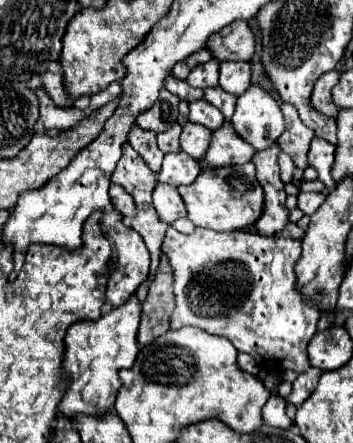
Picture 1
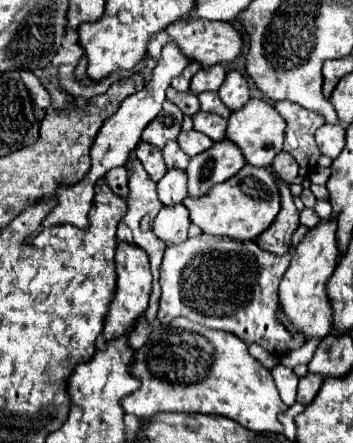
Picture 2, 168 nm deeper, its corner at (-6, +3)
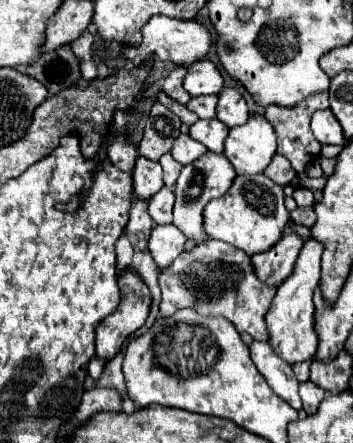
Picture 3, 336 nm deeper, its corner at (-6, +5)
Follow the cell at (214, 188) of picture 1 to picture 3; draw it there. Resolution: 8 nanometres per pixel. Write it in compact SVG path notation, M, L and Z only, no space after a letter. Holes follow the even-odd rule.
M262 173L256 177L236 177L230 191L220 199L212 199L204 209L204 231L212 239L230 243L250 255L274 247L282 239L282 231L288 221L290 213L284 207L282 187Z

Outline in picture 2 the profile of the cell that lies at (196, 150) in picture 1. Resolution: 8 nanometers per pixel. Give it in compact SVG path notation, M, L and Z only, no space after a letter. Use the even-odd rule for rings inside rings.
M182 131L178 135L178 143L182 147L184 153L188 153L190 157L206 151L208 147L212 147L212 139L208 139L208 135L200 135L200 131Z

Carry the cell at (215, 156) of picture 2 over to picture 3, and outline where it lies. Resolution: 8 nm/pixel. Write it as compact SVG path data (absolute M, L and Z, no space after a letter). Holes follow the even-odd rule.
M204 153L194 163L182 167L182 173L174 185L176 203L174 203L174 221L172 223L186 235L188 241L194 241L196 245L208 241L208 235L204 235L204 227L202 227L204 207L208 205L208 201L222 197L230 189L234 177L236 177L236 173L222 153L220 155L218 153Z

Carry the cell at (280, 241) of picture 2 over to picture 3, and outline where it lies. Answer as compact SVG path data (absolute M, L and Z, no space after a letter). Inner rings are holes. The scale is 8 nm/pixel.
M286 225L282 241L278 241L272 249L252 257L252 267L256 269L256 275L260 275L266 285L278 287L284 279L290 277L302 245L304 241L294 233L290 225Z

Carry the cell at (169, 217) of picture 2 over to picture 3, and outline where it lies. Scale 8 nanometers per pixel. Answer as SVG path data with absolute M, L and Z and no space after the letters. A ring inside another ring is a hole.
M158 225L148 239L148 251L160 271L168 269L172 261L184 251L186 237L174 225Z

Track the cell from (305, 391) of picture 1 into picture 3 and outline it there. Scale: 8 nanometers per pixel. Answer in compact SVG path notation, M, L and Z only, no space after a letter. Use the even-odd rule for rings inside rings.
M308 381L308 383L300 385L300 397L302 397L302 403L304 403L304 411L308 415L314 415L318 411L318 405L324 399L324 389L320 389L312 381Z

